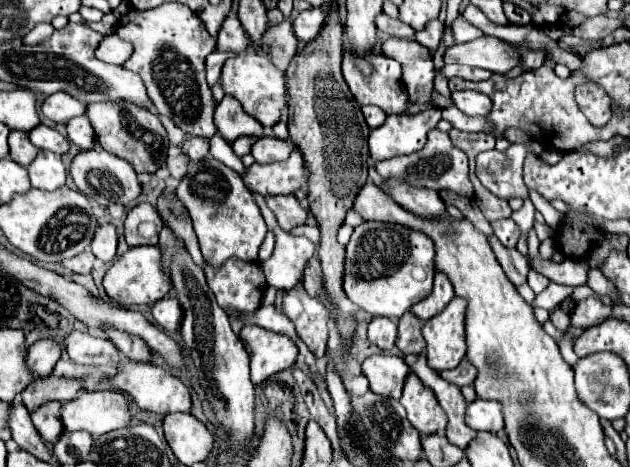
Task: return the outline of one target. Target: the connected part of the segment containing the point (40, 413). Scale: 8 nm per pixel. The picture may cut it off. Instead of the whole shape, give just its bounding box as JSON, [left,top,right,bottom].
[31,402,63,444]

